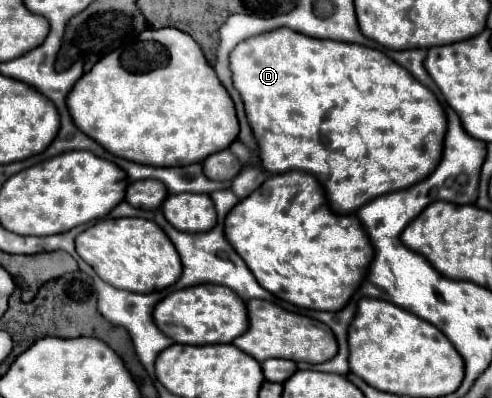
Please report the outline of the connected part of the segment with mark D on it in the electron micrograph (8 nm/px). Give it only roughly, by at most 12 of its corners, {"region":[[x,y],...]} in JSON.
{"region":[[281,27],[229,55],[259,161],[351,215],[441,159],[385,53]]}

